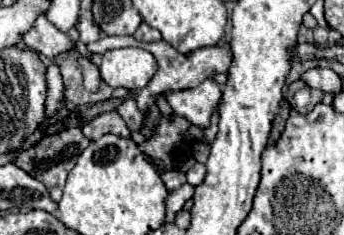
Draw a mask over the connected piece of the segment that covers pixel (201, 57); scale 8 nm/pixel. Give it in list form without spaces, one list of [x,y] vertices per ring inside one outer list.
[[[157,41],[157,43],[141,43],[143,49],[151,51],[153,57],[159,63],[159,69],[155,73],[155,77],[147,83],[147,87],[143,87],[135,101],[137,107],[141,111],[147,111],[153,103],[155,103],[155,95],[159,93],[167,93],[169,89],[189,89],[189,87],[197,87],[201,81],[205,81],[207,77],[213,77],[215,73],[227,73],[231,67],[231,43],[225,45],[213,45],[213,47],[201,47],[193,53],[179,53],[175,47],[171,47],[165,41]]]

